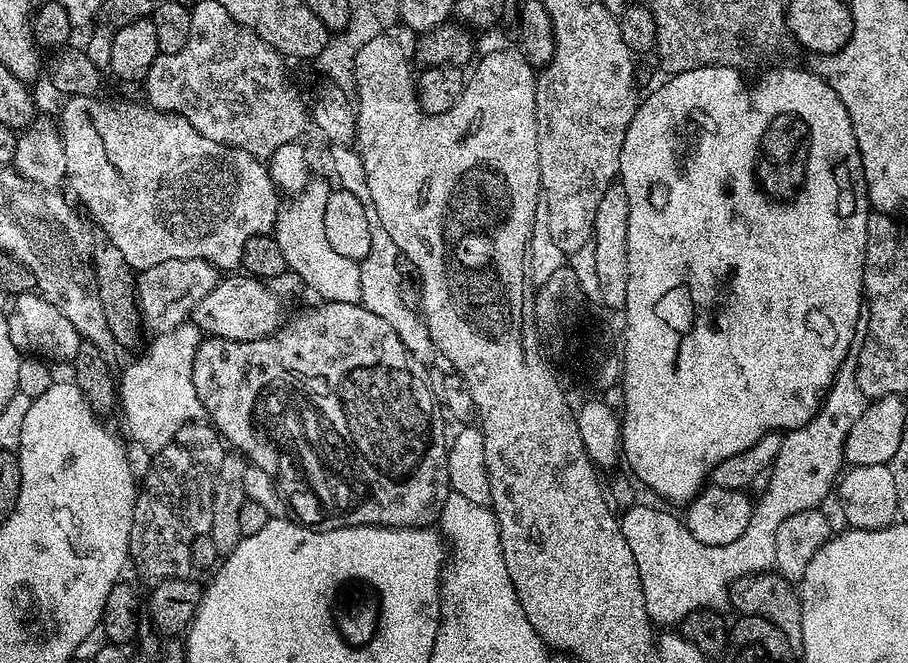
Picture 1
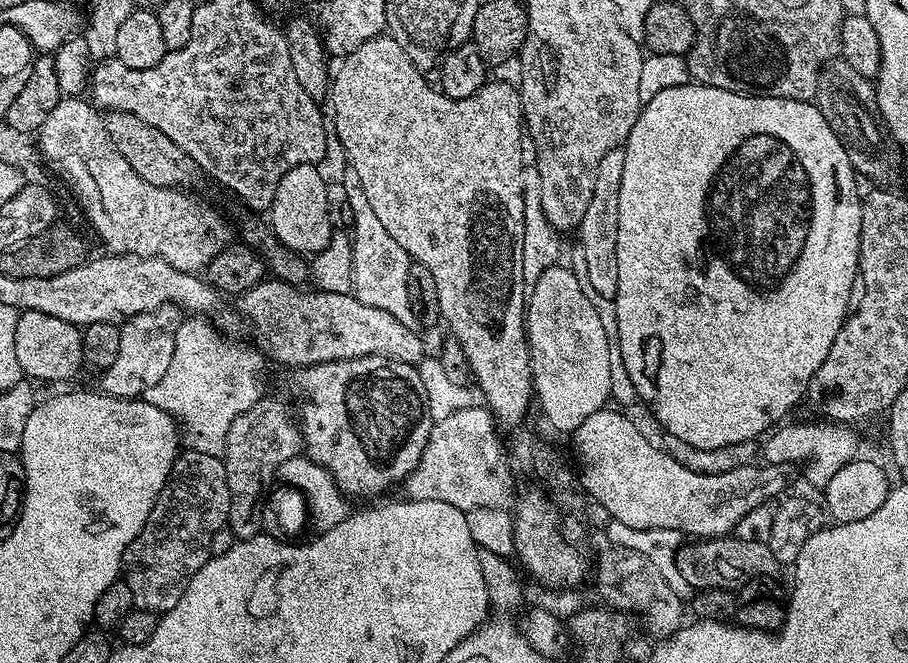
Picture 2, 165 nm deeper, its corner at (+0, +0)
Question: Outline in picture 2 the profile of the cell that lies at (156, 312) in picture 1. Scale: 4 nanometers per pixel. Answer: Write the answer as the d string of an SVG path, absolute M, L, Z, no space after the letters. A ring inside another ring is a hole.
M170 303L123 321L119 325L118 358L114 358L114 362L110 362L110 366L99 373L99 391L110 396L121 396L124 400L143 397L144 392L166 374L181 319L182 310Z

